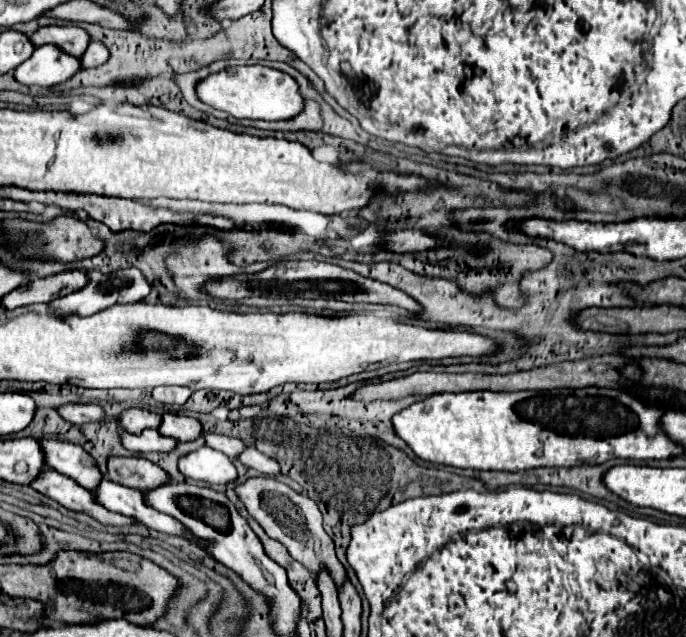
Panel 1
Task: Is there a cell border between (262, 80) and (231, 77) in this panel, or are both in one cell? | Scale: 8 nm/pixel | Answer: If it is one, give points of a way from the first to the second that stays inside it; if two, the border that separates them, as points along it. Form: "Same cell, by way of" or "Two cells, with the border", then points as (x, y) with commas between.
Same cell, by way of (246, 86)

